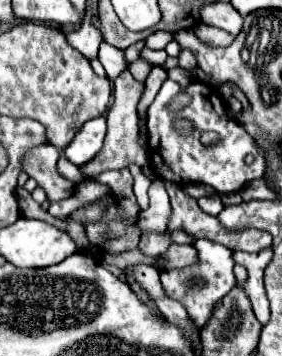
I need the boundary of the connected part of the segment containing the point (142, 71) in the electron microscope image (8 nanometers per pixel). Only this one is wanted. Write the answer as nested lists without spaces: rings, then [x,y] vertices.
[[[139,57],[137,61],[131,63],[131,75],[135,75],[137,81],[145,81],[147,75],[149,75],[149,71],[151,71],[151,67],[153,67],[153,65],[151,65],[147,59]]]

